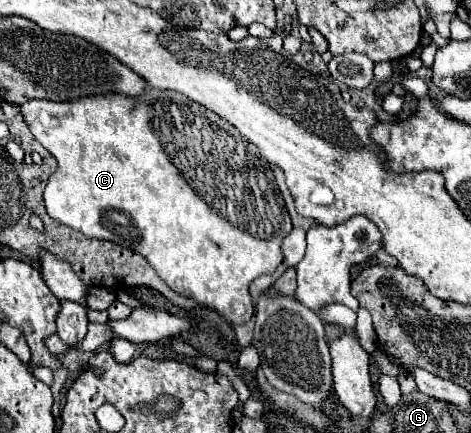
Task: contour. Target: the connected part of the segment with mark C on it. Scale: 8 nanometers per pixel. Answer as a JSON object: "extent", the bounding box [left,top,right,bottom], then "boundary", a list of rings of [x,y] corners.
{"extent":[20,87,292,325],"boundary":[[[152,87],[146,89],[146,93],[138,95],[138,97],[128,97],[122,93],[104,93],[104,95],[88,95],[88,97],[76,99],[76,101],[64,101],[64,103],[32,99],[32,101],[26,101],[20,109],[22,109],[22,117],[28,123],[32,135],[58,161],[58,169],[52,173],[52,177],[48,179],[48,185],[44,189],[44,205],[46,205],[48,215],[54,221],[68,225],[68,227],[84,233],[86,237],[114,241],[118,245],[130,247],[132,251],[144,255],[172,291],[176,291],[180,295],[186,293],[194,301],[216,309],[232,325],[246,323],[252,317],[254,309],[252,309],[248,285],[260,275],[272,275],[276,271],[276,267],[282,263],[280,245],[282,245],[284,237],[292,231],[292,221],[286,211],[284,199],[282,199],[280,191],[276,189],[276,181],[274,181],[274,173],[272,173],[270,165],[266,163],[266,159],[262,159],[258,155],[258,149],[250,141],[242,139],[242,135],[230,123],[226,123],[214,111],[208,111],[200,103],[194,103],[192,99],[188,99],[180,93],[160,91],[160,89],[152,89]]]}

